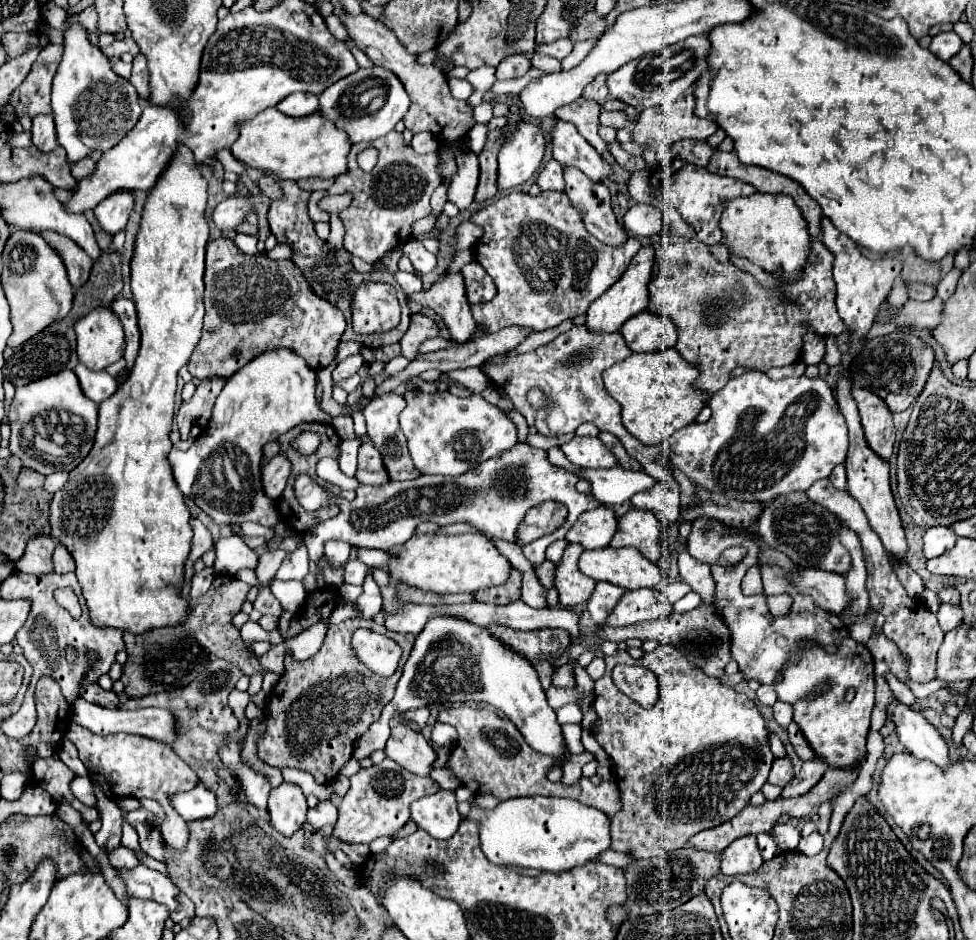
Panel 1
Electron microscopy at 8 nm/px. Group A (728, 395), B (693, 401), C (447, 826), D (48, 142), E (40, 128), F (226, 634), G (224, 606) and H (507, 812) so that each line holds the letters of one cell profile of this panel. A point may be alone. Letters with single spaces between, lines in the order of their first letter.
A
B
C
D E
F G
H

